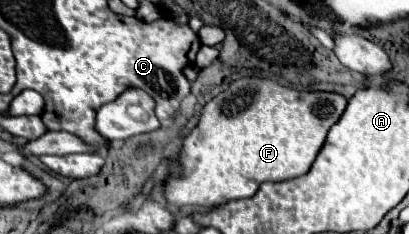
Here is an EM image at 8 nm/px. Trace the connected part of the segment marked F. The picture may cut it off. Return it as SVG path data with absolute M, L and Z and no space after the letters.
M247 76L231 82L225 92L203 106L199 124L183 140L179 156L183 176L167 186L165 196L169 204L173 208L181 208L185 204L213 208L229 200L253 196L263 182L281 182L309 172L325 144L329 128L341 118L345 108L347 98L337 92L299 92L261 76Z

